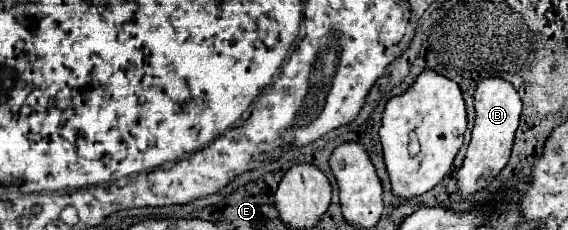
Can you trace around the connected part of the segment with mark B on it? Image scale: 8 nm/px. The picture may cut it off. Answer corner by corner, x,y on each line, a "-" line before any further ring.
483,78
475,90
475,126
471,134
471,142
467,146
467,154
463,166
457,172
459,190
463,194
471,194
483,188
493,176
497,176
509,160
515,130
519,126
521,116
521,98
511,82
503,78

